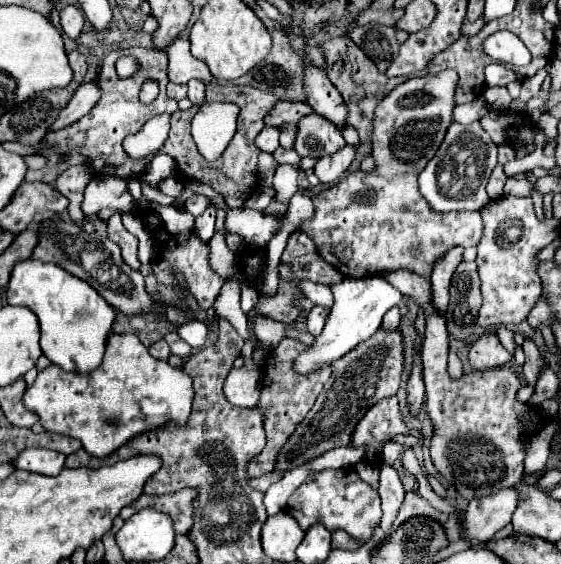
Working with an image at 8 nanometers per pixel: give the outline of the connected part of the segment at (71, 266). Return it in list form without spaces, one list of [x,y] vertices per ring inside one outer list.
[[[44,221],[42,227],[38,229],[38,235],[40,235],[40,241],[32,253],[32,259],[60,265],[74,277],[80,277],[82,281],[90,283],[106,299],[106,303],[116,307],[122,315],[158,313],[158,315],[164,315],[166,321],[176,327],[184,325],[186,321],[198,319],[196,313],[190,307],[186,307],[184,303],[166,305],[162,301],[154,301],[152,295],[146,291],[146,283],[144,283],[144,277],[140,275],[140,271],[130,269],[122,261],[118,245],[112,243],[106,235],[98,235],[98,233],[88,235],[80,225],[74,225],[72,221],[66,221],[66,223],[64,221],[60,221],[60,223]]]

